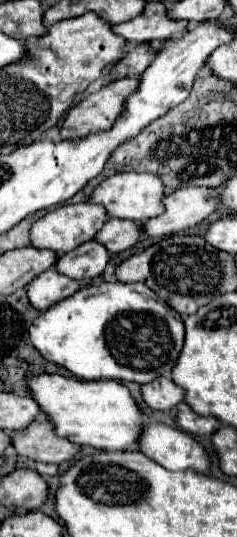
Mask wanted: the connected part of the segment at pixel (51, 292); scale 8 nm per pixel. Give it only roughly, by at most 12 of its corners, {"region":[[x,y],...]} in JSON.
{"region":[[54,268],[26,290],[30,304],[48,310],[92,280],[68,280]]}

